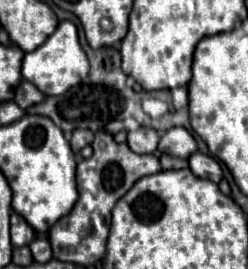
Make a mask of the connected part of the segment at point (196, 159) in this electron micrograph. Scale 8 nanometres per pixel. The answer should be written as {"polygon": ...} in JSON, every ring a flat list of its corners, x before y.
{"polygon":[[195,152,189,158,189,168,195,172,195,176,207,178,215,184,219,184,221,178,223,178,223,170,221,170,219,162,213,156,207,156,207,154,201,154,201,152]]}

